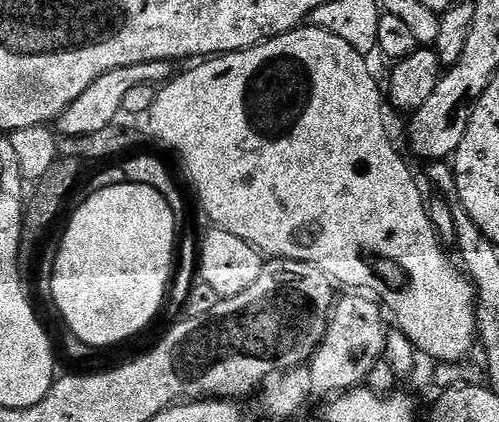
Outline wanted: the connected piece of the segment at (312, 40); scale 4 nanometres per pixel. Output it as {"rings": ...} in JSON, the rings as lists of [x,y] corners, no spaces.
{"rings":[[[304,24],[266,42],[259,42],[248,50],[235,50],[232,54],[212,56],[196,64],[201,66],[196,66],[185,74],[177,73],[171,81],[157,89],[156,99],[146,121],[152,125],[153,136],[162,145],[176,150],[177,156],[184,161],[184,170],[188,173],[188,178],[200,197],[200,206],[208,213],[213,227],[246,240],[269,259],[289,258],[305,262],[318,268],[333,283],[340,285],[341,282],[344,286],[353,286],[356,289],[353,291],[356,292],[371,292],[383,303],[387,313],[396,317],[395,325],[416,345],[417,351],[423,357],[425,354],[426,357],[433,358],[433,363],[436,364],[463,363],[469,357],[467,354],[471,352],[472,345],[475,347],[478,342],[476,291],[471,281],[462,273],[461,267],[444,255],[445,247],[437,237],[428,216],[426,198],[420,195],[420,186],[416,183],[411,168],[404,163],[403,156],[396,151],[396,146],[388,135],[383,110],[386,98],[382,93],[381,83],[380,86],[376,83],[368,62],[369,59],[350,48],[346,40]]]}

